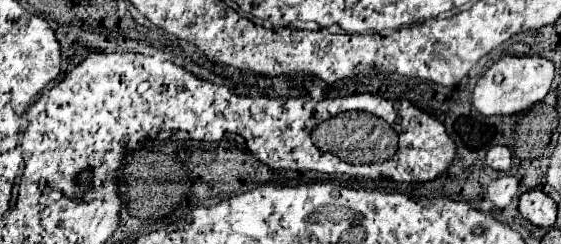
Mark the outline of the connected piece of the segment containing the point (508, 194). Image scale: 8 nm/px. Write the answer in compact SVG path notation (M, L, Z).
M503 175L489 185L487 195L495 207L503 209L511 203L511 199L517 195L517 191L519 191L519 179L511 177L511 175Z

